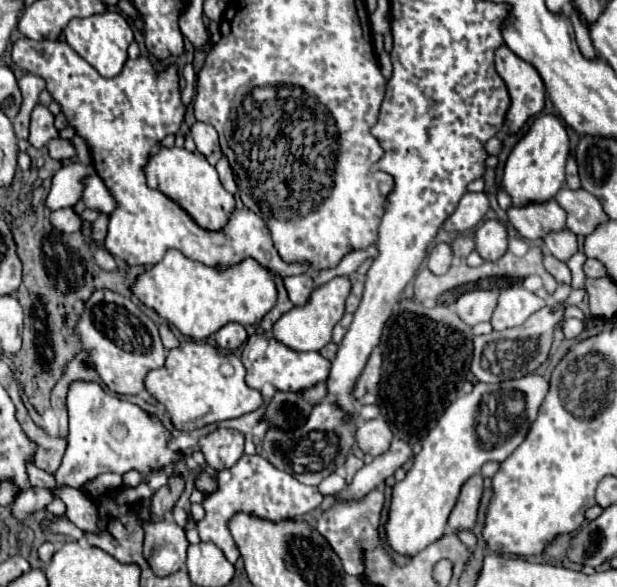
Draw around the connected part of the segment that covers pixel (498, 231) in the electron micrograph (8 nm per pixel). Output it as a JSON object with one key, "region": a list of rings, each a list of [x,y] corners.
{"region":[[[485,221],[475,231],[475,251],[485,261],[497,261],[507,251],[507,229],[499,221]]]}

